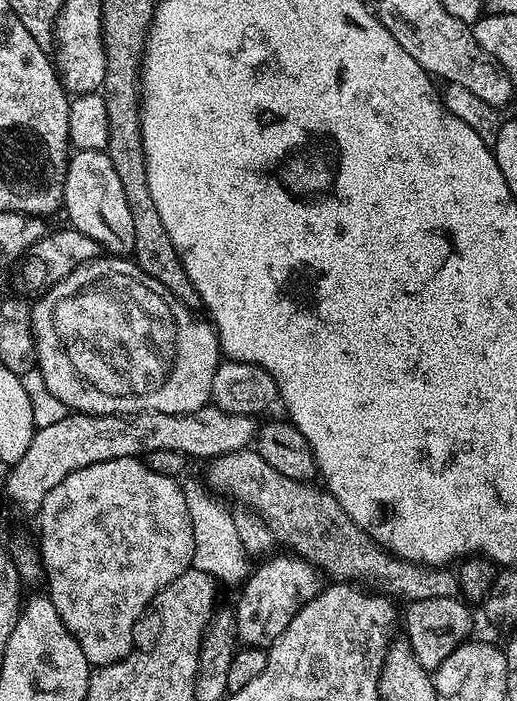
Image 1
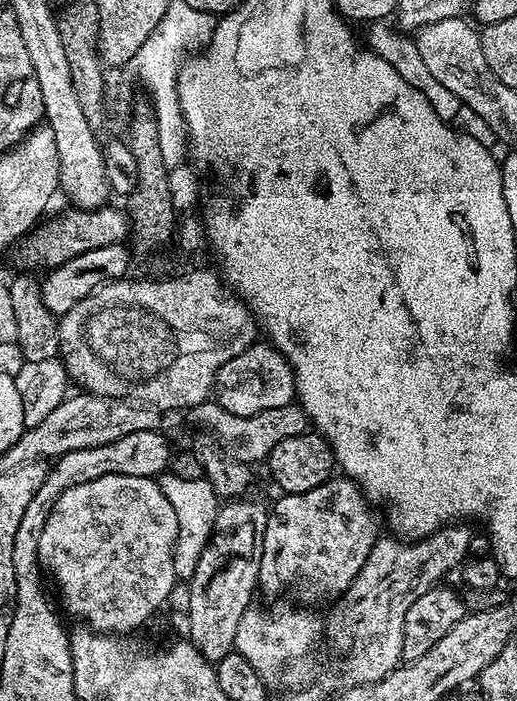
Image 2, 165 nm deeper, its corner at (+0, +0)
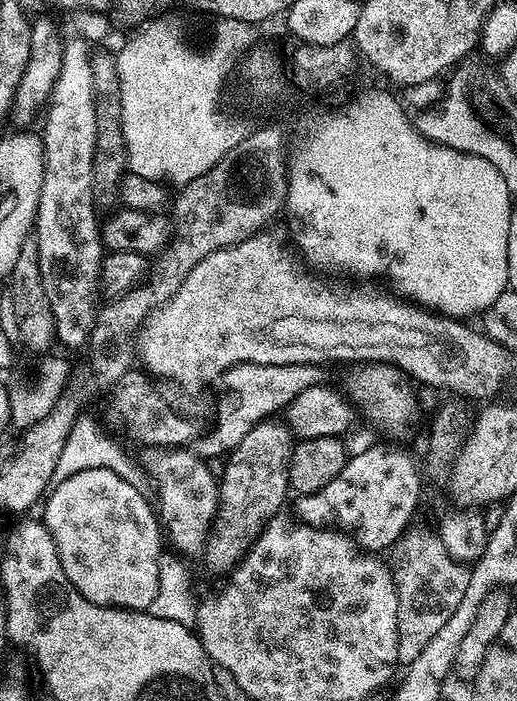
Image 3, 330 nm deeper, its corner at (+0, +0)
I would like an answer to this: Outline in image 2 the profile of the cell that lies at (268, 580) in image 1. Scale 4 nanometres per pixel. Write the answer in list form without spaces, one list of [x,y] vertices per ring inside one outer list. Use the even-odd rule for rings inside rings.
[[[333,478],[322,486],[314,486],[314,490],[289,492],[277,497],[268,508],[266,534],[262,538],[259,591],[268,596],[292,591],[304,606],[315,605],[315,600],[331,601],[339,597],[354,582],[354,578],[358,578],[358,570],[366,566],[370,550],[374,550],[376,541],[381,539],[380,524],[372,513],[373,505],[365,498],[364,491],[347,478]]]

